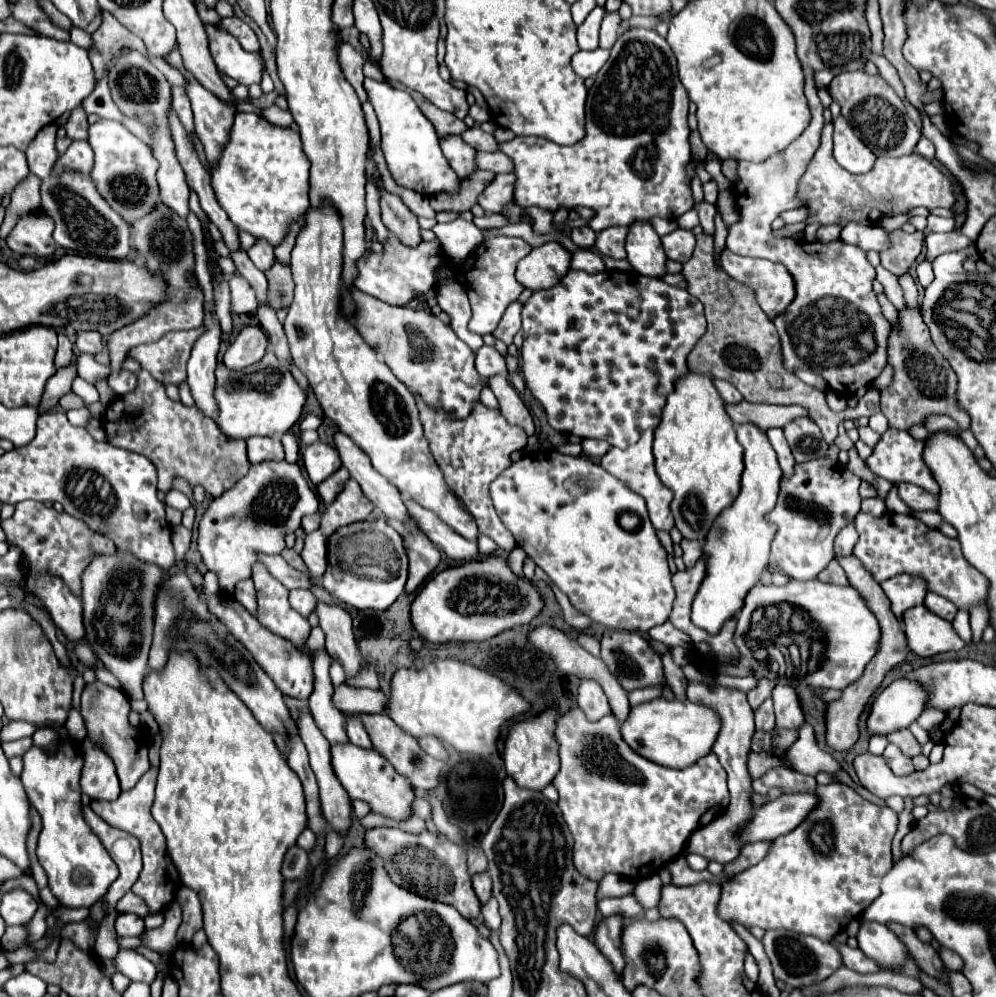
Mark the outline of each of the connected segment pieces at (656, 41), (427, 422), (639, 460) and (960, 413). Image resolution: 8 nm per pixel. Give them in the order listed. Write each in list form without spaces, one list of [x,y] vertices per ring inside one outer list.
[[[634,28],[620,34],[610,52],[608,62],[588,90],[586,136],[580,142],[560,146],[536,136],[518,136],[500,144],[500,150],[508,154],[516,166],[516,202],[520,202],[520,206],[540,206],[552,212],[558,206],[566,206],[568,210],[588,206],[594,210],[594,216],[588,220],[588,228],[594,232],[602,232],[610,226],[628,226],[632,220],[654,216],[674,220],[694,206],[690,182],[684,172],[684,166],[692,160],[688,144],[690,128],[686,122],[688,94],[678,80],[676,58],[668,42],[658,36],[656,30]]]
[[[416,398],[420,408],[420,420],[424,426],[424,434],[430,442],[430,450],[440,464],[440,470],[444,472],[446,484],[452,488],[452,492],[462,500],[466,510],[474,516],[480,534],[490,536],[500,550],[510,552],[516,546],[516,540],[512,538],[510,530],[502,524],[498,518],[492,498],[490,498],[490,482],[510,466],[510,454],[514,450],[526,448],[526,434],[518,426],[508,426],[504,422],[504,416],[498,410],[490,410],[482,406],[480,402],[474,406],[472,414],[466,420],[448,420],[442,412],[436,412],[432,408],[426,408],[420,398]]]
[[[646,430],[640,440],[632,446],[628,446],[626,450],[622,448],[610,448],[602,460],[600,460],[600,466],[610,472],[612,476],[616,476],[618,480],[626,482],[626,486],[644,496],[646,500],[646,506],[648,506],[648,514],[650,514],[650,520],[654,524],[656,530],[670,530],[674,526],[674,516],[670,512],[670,502],[672,502],[672,492],[660,482],[656,470],[654,470],[654,454],[652,454],[652,430]]]
[[[906,308],[900,312],[900,326],[892,328],[888,336],[888,362],[894,366],[894,380],[882,394],[882,414],[892,428],[908,430],[912,424],[922,424],[930,414],[948,414],[960,428],[970,428],[970,416],[960,408],[956,398],[958,380],[948,360],[936,350],[930,330],[918,310]]]

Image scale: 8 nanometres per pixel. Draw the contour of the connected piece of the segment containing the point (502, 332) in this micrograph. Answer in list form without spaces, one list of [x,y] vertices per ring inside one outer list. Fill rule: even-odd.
[[[516,300],[506,308],[498,328],[494,330],[494,336],[500,338],[504,344],[512,344],[514,334],[520,330],[520,314],[522,314],[522,304]]]

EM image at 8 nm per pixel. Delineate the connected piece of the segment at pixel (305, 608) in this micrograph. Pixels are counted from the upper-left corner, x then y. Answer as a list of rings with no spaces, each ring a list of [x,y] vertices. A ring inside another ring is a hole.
[[[290,590],[290,604],[300,612],[302,616],[310,616],[316,604],[316,598],[310,590]]]

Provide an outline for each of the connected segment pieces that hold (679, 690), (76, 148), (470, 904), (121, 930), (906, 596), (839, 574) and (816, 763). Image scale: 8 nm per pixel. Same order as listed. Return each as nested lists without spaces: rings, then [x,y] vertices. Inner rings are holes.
[[[668,652],[668,654],[664,654],[662,662],[664,662],[666,683],[671,686],[677,699],[685,701],[687,699],[685,695],[687,679],[685,678],[682,670],[680,670],[680,668],[674,662],[672,662],[670,652]]]
[[[74,140],[68,150],[62,154],[62,160],[56,164],[56,172],[60,170],[76,170],[76,172],[90,172],[94,164],[94,152],[88,140]]]
[[[372,828],[366,832],[368,848],[376,850],[376,854],[384,854],[388,862],[388,872],[392,880],[420,896],[440,900],[444,904],[454,906],[468,920],[480,916],[480,900],[474,894],[470,874],[466,868],[466,850],[458,844],[452,844],[442,834],[430,834],[424,830],[422,834],[408,834],[400,828]]]
[[[124,912],[116,918],[116,930],[120,936],[140,936],[144,932],[144,920],[132,912]]]
[[[900,574],[896,578],[890,578],[880,584],[884,594],[890,600],[892,614],[902,620],[904,612],[912,606],[920,606],[926,596],[926,586],[922,578],[912,578],[908,574]]]
[[[832,560],[826,566],[826,570],[822,570],[822,574],[818,574],[818,580],[820,582],[832,582],[832,584],[838,584],[838,586],[848,586],[846,574],[844,574],[844,570],[840,568],[840,564],[836,560]]]
[[[804,722],[798,728],[798,742],[792,744],[792,748],[788,750],[788,760],[792,762],[792,768],[810,776],[816,776],[818,772],[836,772],[840,766],[838,762],[824,750],[818,748],[816,738],[814,738],[814,730],[808,722]]]

